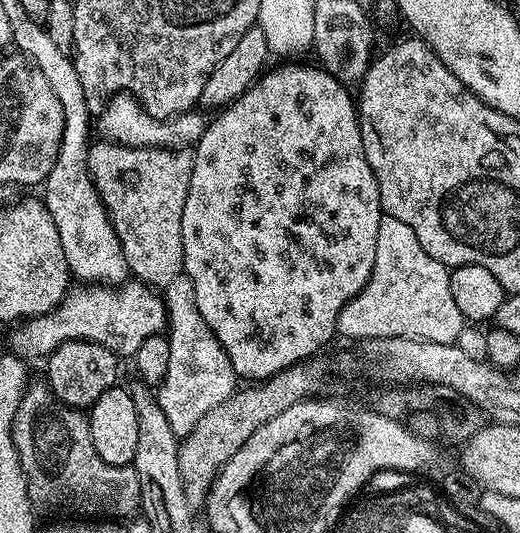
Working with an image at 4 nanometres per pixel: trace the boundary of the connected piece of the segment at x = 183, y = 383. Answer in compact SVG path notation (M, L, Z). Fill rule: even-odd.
M183 273L178 275L176 281L172 281L164 288L164 302L166 305L166 322L168 324L168 334L166 335L166 340L168 341L168 373L164 373L164 381L159 383L156 388L156 398L160 409L164 413L164 417L167 418L168 425L172 427L172 433L179 437L185 437L191 433L192 429L196 428L196 425L200 422L200 417L203 417L209 410L216 409L217 406L229 401L229 399L233 397L236 390L236 384L234 384L234 382L236 382L236 376L232 369L232 365L228 361L228 357L222 352L222 346L216 341L216 337L212 331L208 329L204 317L200 317L200 309L196 305L196 289L186 274Z

